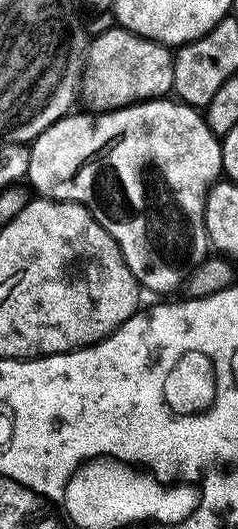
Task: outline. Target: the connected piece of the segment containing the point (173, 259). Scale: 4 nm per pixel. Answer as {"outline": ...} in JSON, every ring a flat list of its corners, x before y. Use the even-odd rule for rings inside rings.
{"outline":[[157,98,129,104,126,108,113,108,110,112,99,114,84,114,88,116,76,116,69,114,54,122,42,134,38,134,35,140,31,141,28,153,27,183,32,183,31,191,37,197,45,200,72,200,75,204,82,204,92,211,92,216,104,229,110,233,118,242,118,246,124,255,126,266,134,274,134,278,140,283,141,289,152,292,172,292,176,287,183,285,195,269,208,259,210,245,208,242,208,231,206,230,206,198,212,185,217,183,222,176,222,150,220,149,221,137,215,136,210,126,204,121,203,115,191,104,177,102,172,98]]}

